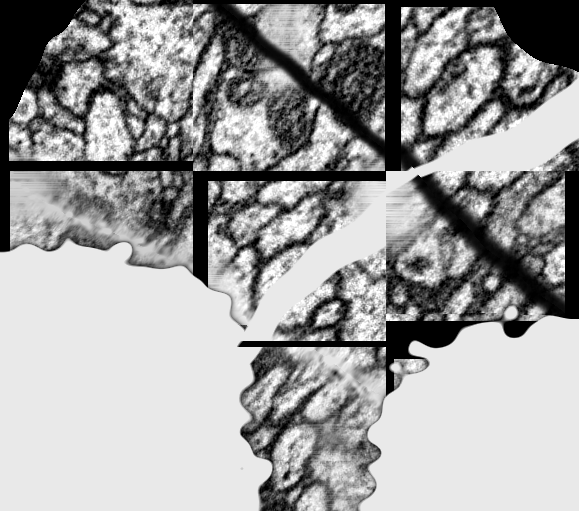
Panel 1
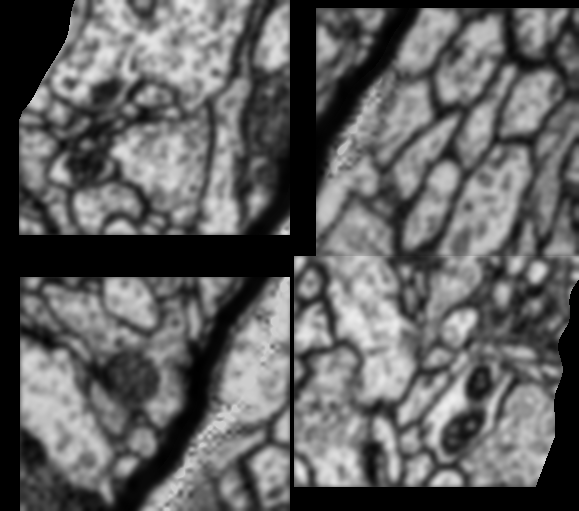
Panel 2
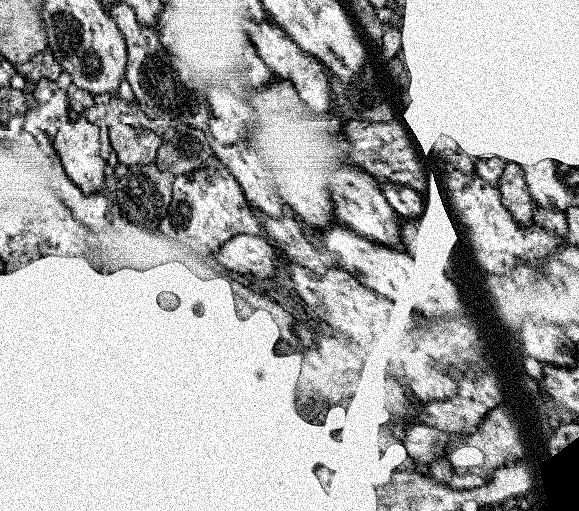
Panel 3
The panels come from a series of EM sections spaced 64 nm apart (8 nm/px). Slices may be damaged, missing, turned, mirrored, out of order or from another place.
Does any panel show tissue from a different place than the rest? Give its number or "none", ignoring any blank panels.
none

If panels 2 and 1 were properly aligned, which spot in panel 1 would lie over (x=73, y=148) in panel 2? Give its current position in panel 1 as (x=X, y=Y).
(x=81, y=20)

